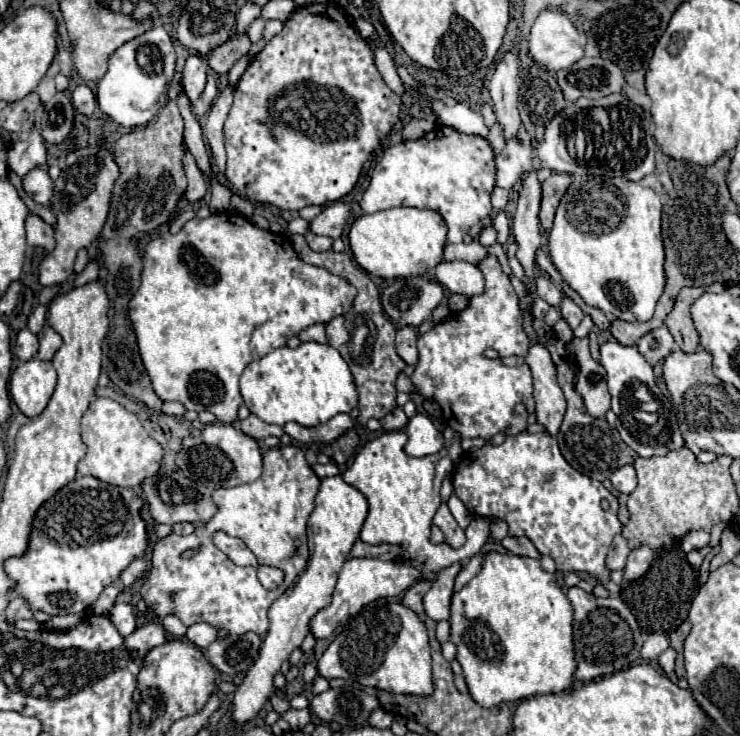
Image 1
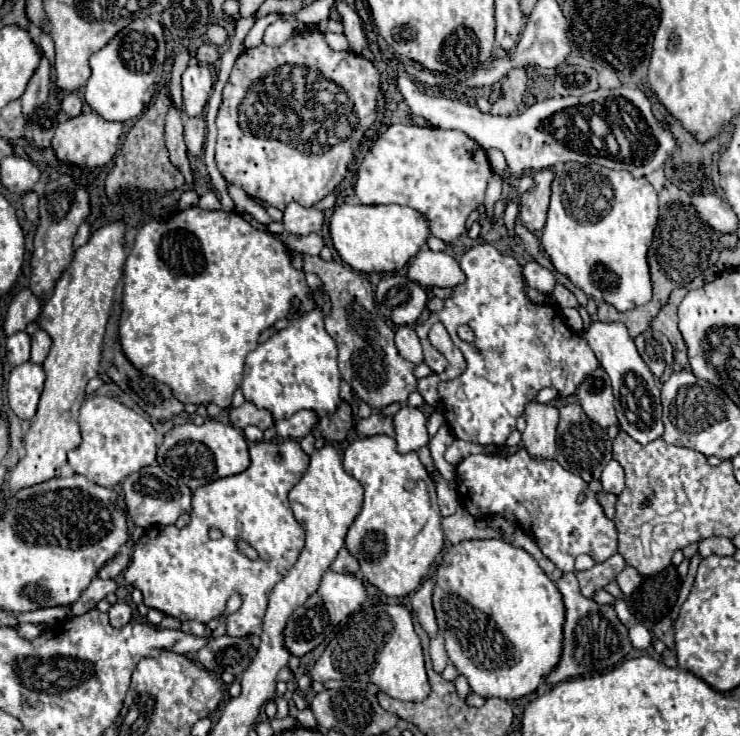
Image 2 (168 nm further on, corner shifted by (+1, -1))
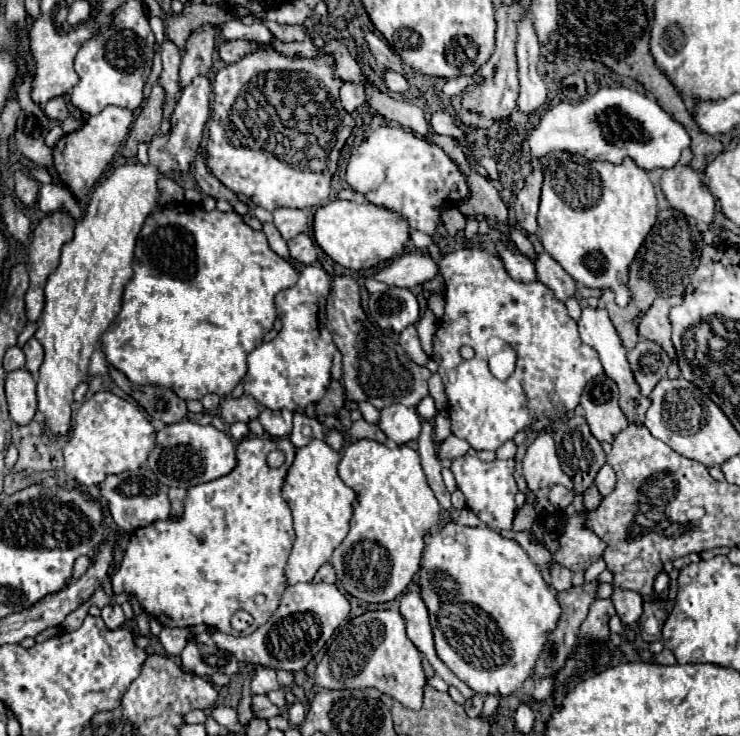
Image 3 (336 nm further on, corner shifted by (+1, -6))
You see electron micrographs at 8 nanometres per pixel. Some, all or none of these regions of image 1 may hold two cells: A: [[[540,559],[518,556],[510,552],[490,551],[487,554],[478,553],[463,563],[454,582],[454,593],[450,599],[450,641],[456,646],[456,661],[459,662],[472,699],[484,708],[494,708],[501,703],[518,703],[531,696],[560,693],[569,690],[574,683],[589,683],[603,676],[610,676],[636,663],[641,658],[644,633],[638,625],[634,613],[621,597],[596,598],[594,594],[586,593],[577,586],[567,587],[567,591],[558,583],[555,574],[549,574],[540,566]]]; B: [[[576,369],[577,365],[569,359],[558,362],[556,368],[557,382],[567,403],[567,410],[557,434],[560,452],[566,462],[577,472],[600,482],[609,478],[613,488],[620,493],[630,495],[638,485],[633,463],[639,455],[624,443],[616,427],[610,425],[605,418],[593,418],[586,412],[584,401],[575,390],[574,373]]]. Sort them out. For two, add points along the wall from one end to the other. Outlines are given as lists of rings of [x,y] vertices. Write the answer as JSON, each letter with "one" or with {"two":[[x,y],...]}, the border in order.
{"A":{"two":[[565,591],[572,608],[571,634],[575,681]]},"B":{"two":[[632,464],[626,463],[618,467],[609,478]]}}

